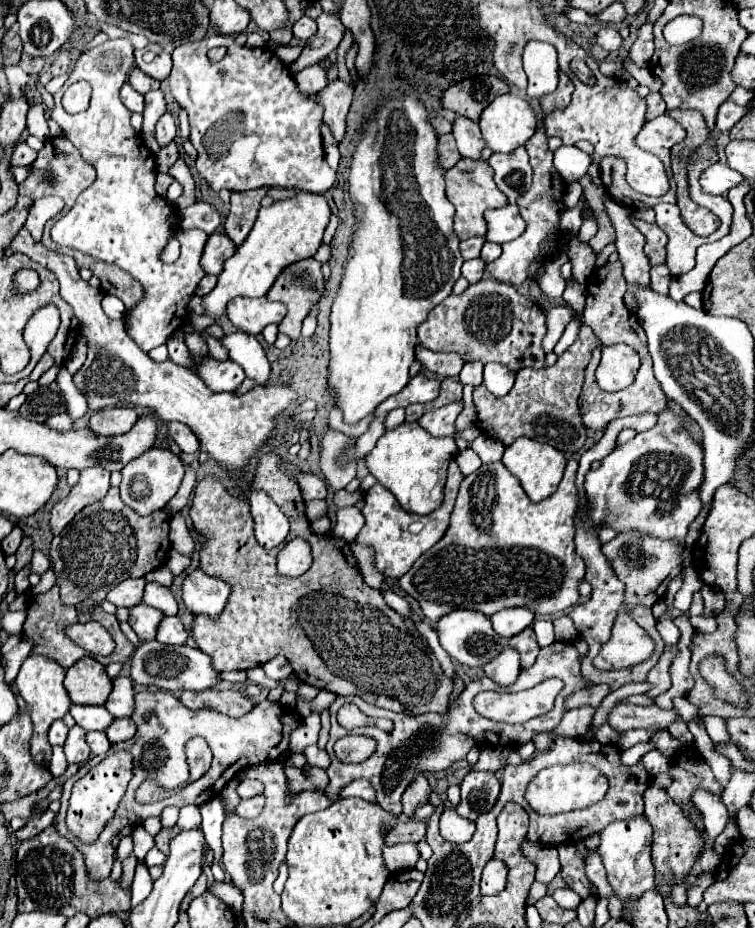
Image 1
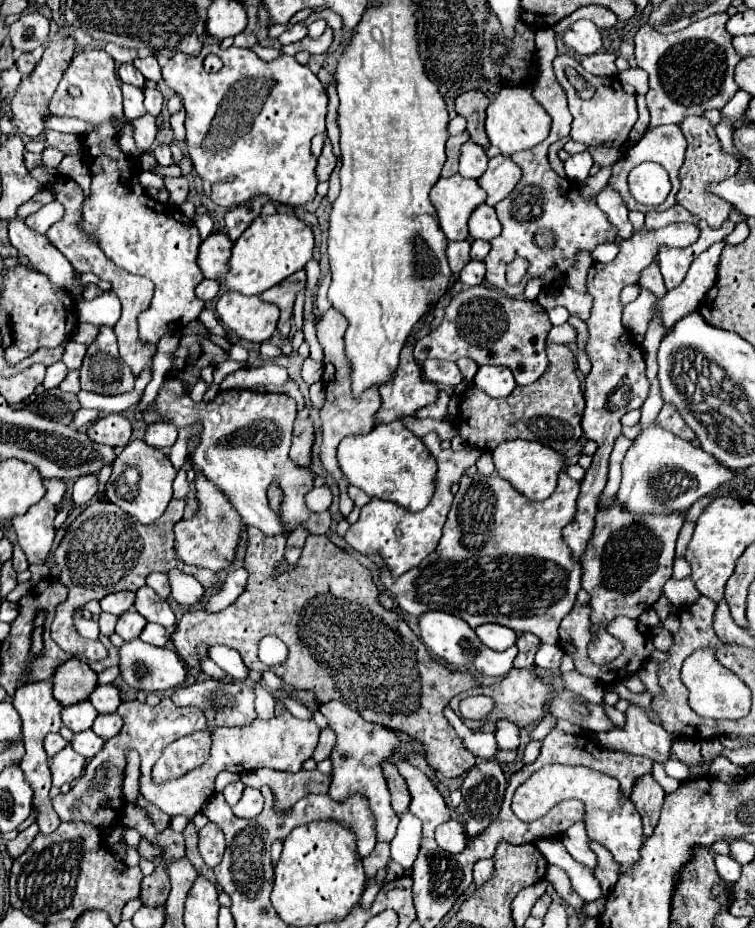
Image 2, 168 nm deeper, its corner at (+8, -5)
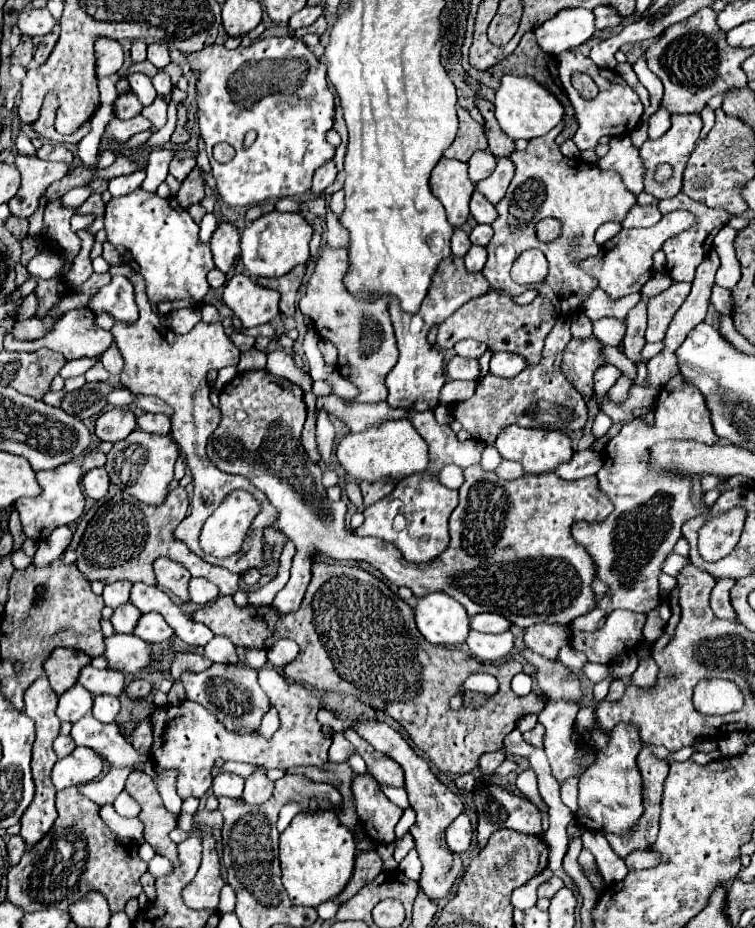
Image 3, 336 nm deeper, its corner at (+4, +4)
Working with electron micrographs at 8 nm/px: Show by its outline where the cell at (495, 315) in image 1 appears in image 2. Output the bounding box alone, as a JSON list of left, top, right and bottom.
[414,285,552,385]

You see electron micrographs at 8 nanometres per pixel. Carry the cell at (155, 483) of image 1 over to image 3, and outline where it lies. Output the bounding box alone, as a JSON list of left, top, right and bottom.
[106,428,180,504]

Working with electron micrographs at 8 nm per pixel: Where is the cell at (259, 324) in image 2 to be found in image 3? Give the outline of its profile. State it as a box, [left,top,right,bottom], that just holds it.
[222,274,280,328]

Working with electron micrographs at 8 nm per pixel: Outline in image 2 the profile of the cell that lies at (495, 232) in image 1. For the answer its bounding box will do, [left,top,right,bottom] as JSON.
[470,203,502,241]

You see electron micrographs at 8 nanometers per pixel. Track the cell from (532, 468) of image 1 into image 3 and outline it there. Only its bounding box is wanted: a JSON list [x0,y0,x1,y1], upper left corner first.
[496,426,572,474]

